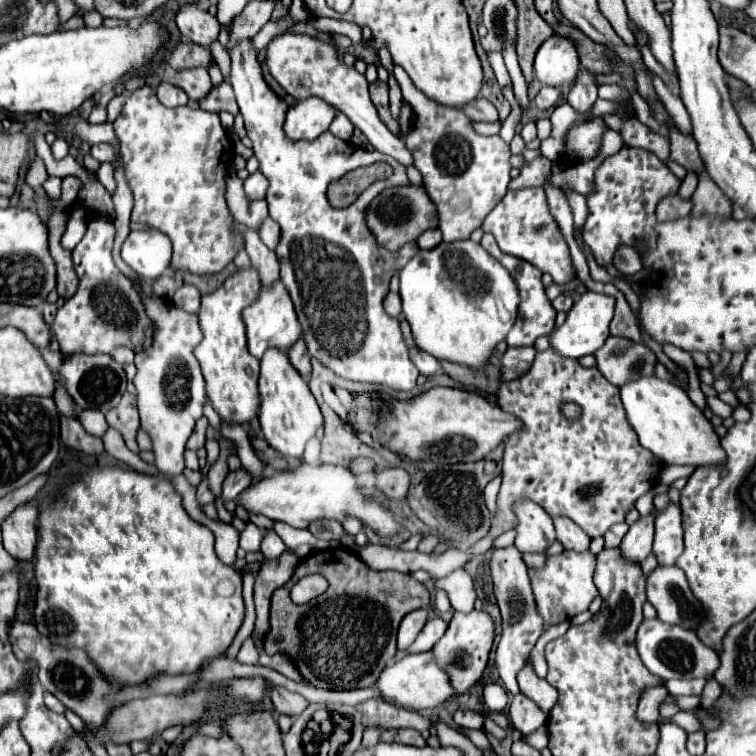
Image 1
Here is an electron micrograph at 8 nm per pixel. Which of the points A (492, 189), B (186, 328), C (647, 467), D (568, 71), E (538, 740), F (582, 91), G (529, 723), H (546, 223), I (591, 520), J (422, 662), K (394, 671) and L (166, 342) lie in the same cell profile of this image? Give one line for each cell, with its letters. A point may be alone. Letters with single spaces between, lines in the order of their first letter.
A
B L
C I
D
E
F
G
H
J K

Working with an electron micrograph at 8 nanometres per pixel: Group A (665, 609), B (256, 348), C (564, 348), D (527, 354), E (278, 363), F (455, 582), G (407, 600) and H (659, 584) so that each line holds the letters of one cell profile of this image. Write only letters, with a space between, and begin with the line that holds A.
A H
B
C
D
E
F
G

